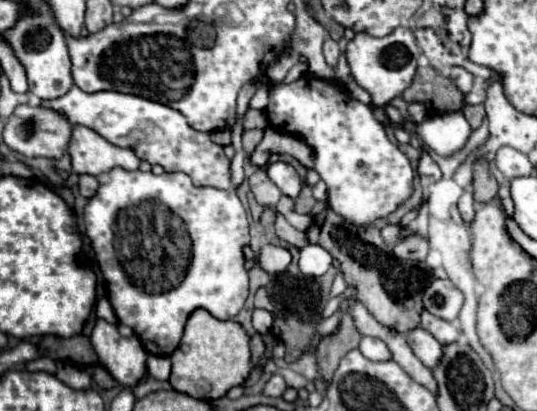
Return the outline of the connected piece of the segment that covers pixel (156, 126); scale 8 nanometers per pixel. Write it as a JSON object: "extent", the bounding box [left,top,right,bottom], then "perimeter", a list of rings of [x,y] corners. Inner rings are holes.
{"extent":[42,85,232,187],"perimeter":[[[74,85],[60,99],[42,101],[42,105],[64,111],[72,125],[86,125],[104,135],[104,139],[110,143],[136,151],[140,159],[146,159],[152,165],[158,163],[166,171],[184,171],[188,177],[192,177],[192,183],[196,187],[232,187],[230,159],[224,155],[224,149],[210,139],[210,133],[192,129],[182,113],[164,107],[162,103],[140,99],[136,95],[120,95],[116,91],[100,91],[96,95],[88,95]]]}

